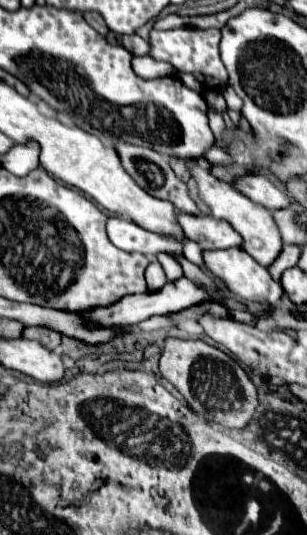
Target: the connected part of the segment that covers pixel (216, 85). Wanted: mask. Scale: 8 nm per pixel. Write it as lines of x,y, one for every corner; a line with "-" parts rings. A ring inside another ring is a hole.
174,28
166,32
152,30
150,32
150,56
156,60
170,62
176,70
194,74
206,90
222,90
224,86
228,86
228,72
220,60
218,42
220,42
220,30
216,28
208,28
208,30

